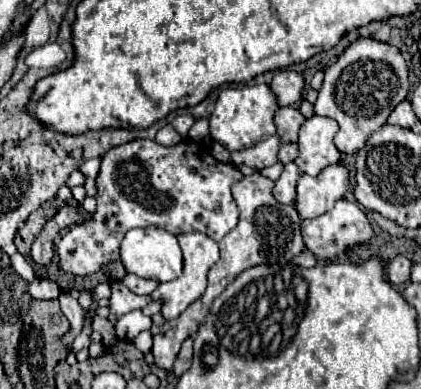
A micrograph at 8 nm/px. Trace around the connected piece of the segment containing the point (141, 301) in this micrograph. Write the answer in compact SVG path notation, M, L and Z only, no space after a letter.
M121 280L111 282L111 304L109 304L111 314L109 314L109 320L117 322L119 316L123 316L131 310L143 310L149 302L151 302L149 296L133 294L127 286L123 286Z

